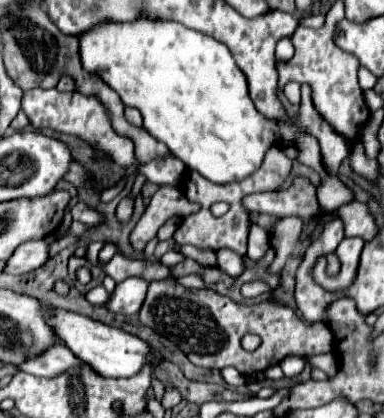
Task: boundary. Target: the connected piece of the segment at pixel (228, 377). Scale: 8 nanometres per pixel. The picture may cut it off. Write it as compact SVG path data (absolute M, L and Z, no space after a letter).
M221 368L221 378L231 388L237 388L237 386L245 384L245 378L235 368Z

